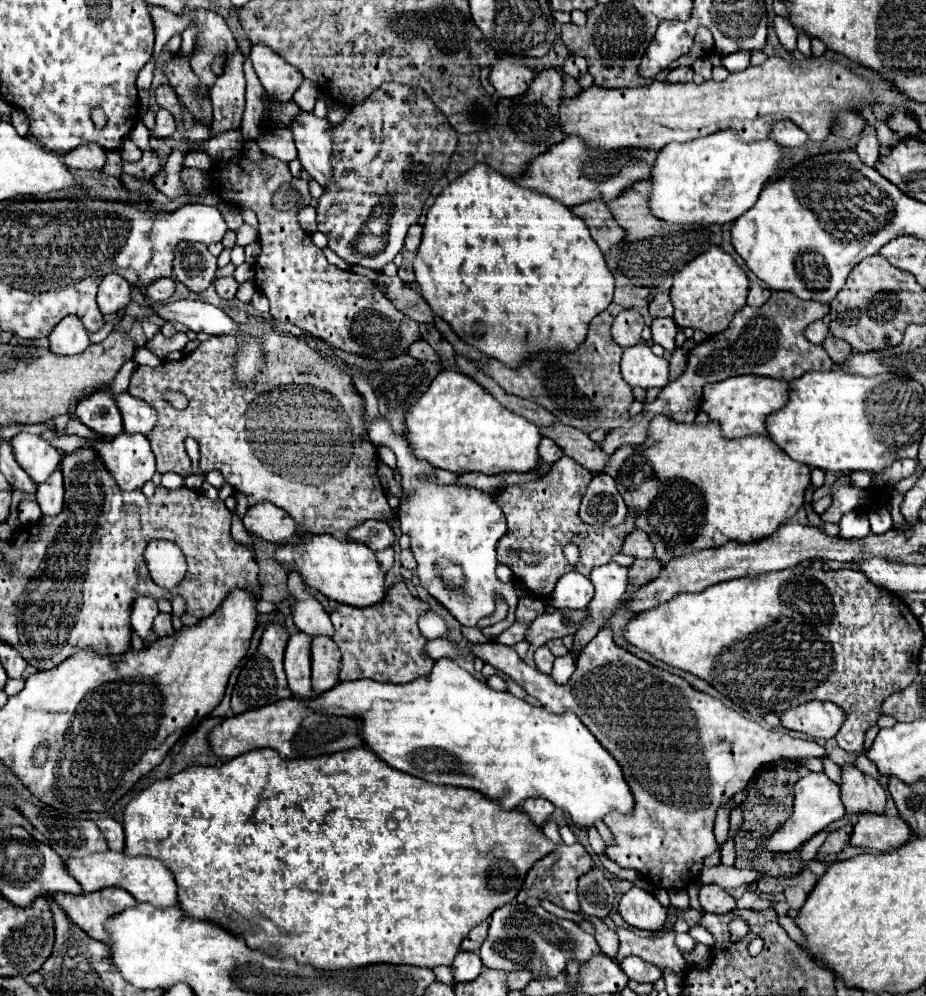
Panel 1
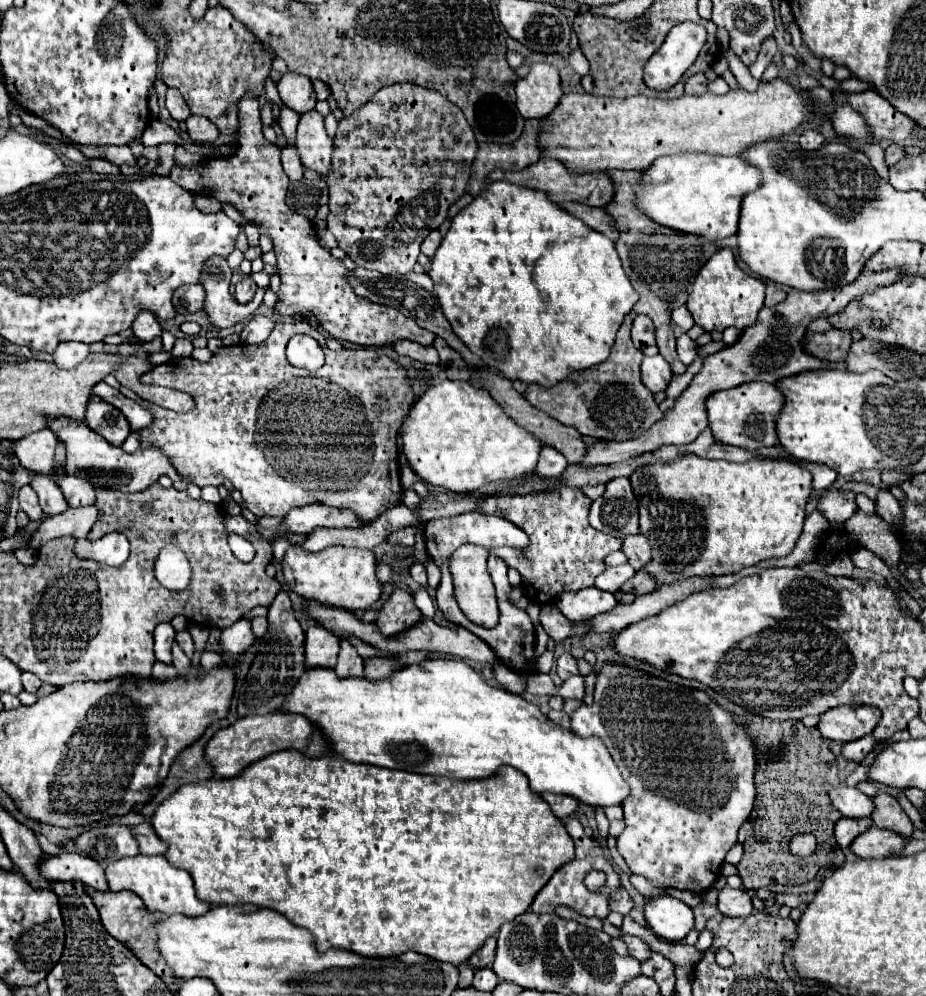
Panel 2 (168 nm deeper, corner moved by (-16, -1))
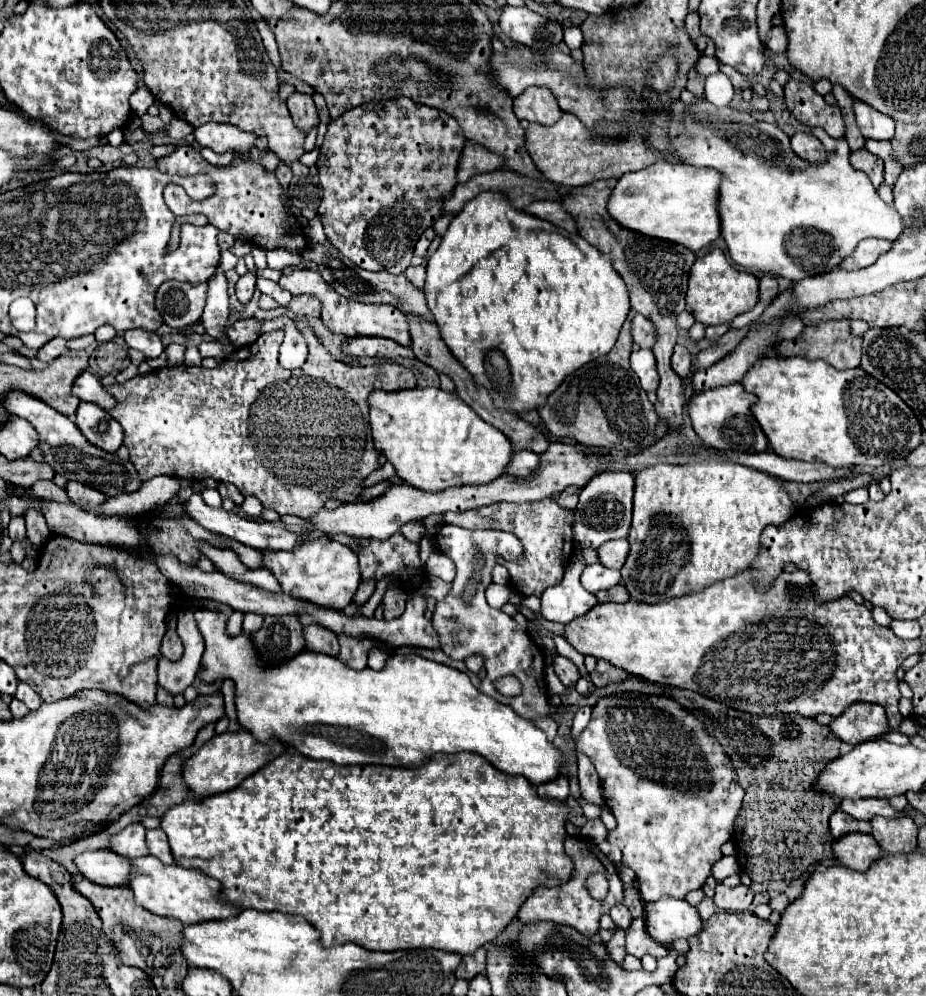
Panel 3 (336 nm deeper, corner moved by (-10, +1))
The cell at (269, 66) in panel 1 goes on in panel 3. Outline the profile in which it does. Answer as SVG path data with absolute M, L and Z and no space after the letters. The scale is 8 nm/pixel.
M294 92L290 98L288 98L288 110L294 118L294 122L302 128L302 130L310 130L314 126L314 122L318 120L318 114L316 114L316 108L314 108L314 102L312 102L312 96L308 94L302 94L302 92Z

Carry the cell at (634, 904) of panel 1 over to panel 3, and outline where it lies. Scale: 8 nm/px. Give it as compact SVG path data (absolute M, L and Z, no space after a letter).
M664 896L656 902L646 902L646 928L656 942L670 946L678 938L694 936L702 928L702 920L686 900Z

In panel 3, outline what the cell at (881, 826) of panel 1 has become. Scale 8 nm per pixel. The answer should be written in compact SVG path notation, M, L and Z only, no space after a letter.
M846 834L838 838L832 846L834 856L844 864L854 870L868 870L872 862L882 858L884 850L878 846L872 834Z

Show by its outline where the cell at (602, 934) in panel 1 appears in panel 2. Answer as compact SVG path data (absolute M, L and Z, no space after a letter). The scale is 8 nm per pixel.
M624 934L622 940L626 942L632 958L636 958L636 960L640 960L640 962L644 962L644 960L650 958L652 950L650 950L650 946L648 946L644 940L640 940L640 938L636 938L636 936L628 936L628 934Z

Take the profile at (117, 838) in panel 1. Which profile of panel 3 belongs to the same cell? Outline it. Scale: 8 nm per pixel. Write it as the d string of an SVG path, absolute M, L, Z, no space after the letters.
M160 828L146 830L146 846L148 846L150 854L160 858L164 864L174 864L172 852L170 852L170 846L168 846L168 838Z

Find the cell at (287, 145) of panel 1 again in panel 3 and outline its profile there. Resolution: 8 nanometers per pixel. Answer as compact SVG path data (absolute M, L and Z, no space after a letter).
M206 122L194 130L194 138L200 146L212 148L214 152L226 152L230 148L234 152L244 154L254 146L258 136L244 132L244 130L238 130L230 124Z

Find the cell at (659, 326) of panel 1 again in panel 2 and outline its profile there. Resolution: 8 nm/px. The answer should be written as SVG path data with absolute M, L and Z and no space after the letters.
M682 334L680 338L678 338L678 356L680 356L680 360L682 360L682 364L684 366L690 366L692 362L694 362L694 358L696 358L696 342L688 336L688 334Z

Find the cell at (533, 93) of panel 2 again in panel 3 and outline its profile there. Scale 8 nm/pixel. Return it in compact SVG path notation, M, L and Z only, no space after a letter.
M530 86L520 96L514 98L514 114L520 120L538 122L550 126L560 116L560 106L556 96L544 86Z

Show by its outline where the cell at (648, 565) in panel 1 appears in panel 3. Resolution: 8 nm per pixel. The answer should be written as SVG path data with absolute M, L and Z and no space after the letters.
M616 584L608 590L602 590L596 596L598 596L598 602L628 602L630 600L630 594L626 592L626 588L622 584Z

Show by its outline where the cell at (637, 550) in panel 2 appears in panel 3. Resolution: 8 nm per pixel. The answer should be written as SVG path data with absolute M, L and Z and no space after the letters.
M618 538L618 540L608 540L606 544L602 544L602 548L598 548L598 556L600 562L608 568L620 570L628 558L630 552L630 542L628 538Z

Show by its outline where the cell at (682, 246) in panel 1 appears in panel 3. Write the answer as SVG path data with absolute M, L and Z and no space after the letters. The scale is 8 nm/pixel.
M616 178L608 180L594 180L586 186L570 188L568 196L564 198L564 208L570 210L570 214L578 220L578 232L584 240L588 240L592 246L602 250L604 254L610 254L614 260L616 272L624 278L628 292L630 292L630 304L636 312L646 316L654 328L656 328L656 342L652 346L652 352L658 362L658 374L660 374L660 386L658 386L658 402L654 404L660 418L668 420L672 428L682 426L682 408L686 404L682 396L682 378L672 370L670 356L672 348L676 344L676 316L684 310L684 296L688 286L688 274L696 260L696 254L674 242L658 240L644 236L640 232L632 232L624 226L620 226L608 212L608 200L616 186Z

